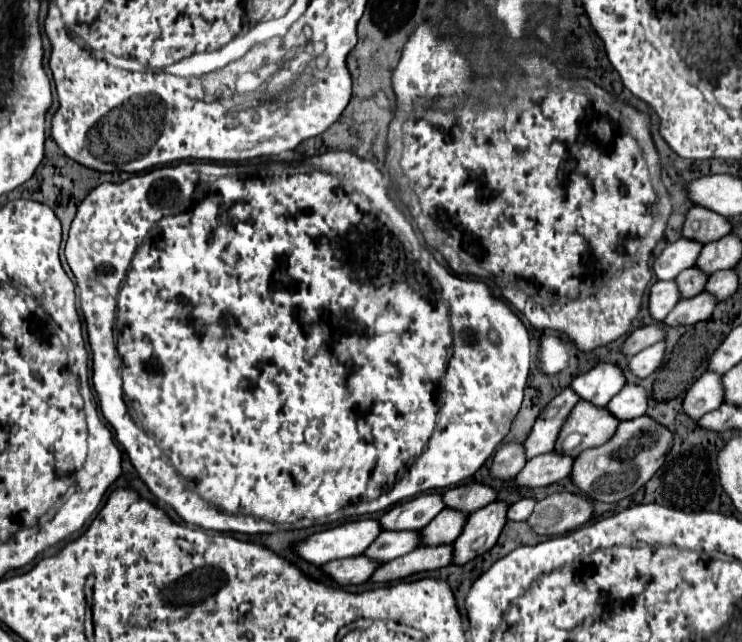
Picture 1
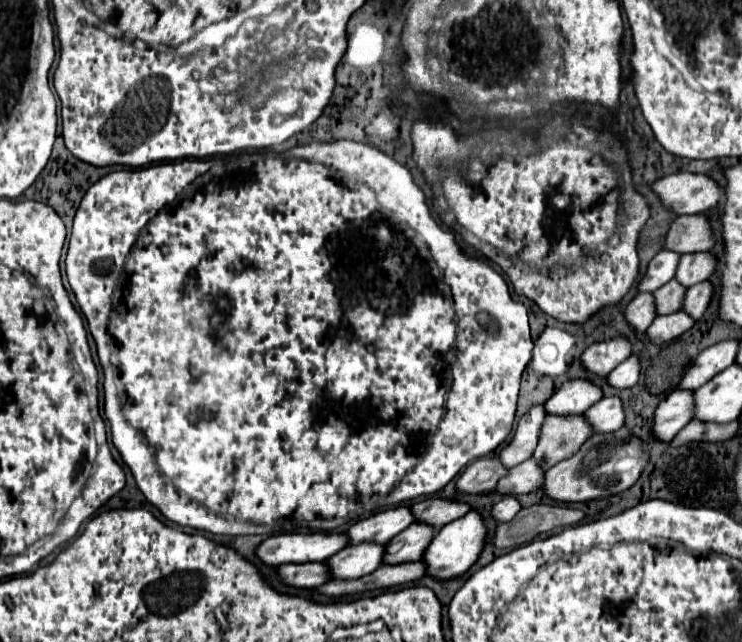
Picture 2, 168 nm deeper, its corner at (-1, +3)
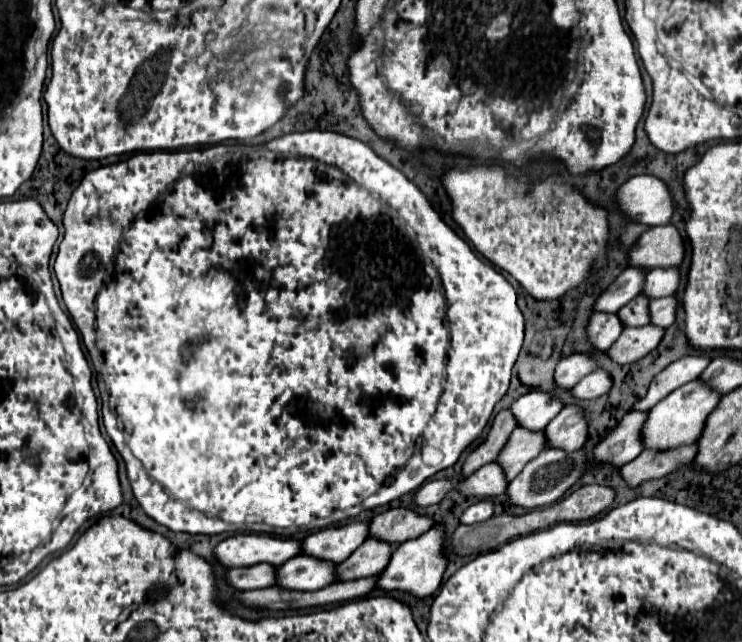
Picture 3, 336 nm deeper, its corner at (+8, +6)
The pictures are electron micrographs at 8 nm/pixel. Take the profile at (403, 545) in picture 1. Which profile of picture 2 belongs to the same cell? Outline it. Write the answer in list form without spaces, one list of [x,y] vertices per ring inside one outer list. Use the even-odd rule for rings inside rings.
[[[359,543],[345,547],[345,551],[339,551],[325,563],[333,571],[335,579],[357,579],[361,575],[369,575],[371,571],[375,571],[381,565],[383,555],[385,555],[385,545]]]

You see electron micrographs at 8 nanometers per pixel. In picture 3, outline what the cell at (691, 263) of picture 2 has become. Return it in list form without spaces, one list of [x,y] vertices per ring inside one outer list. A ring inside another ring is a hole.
[[[656,268],[656,270],[652,270],[652,272],[646,274],[642,294],[648,296],[648,300],[672,296],[676,292],[678,284],[680,284],[678,268],[666,268],[666,270]]]

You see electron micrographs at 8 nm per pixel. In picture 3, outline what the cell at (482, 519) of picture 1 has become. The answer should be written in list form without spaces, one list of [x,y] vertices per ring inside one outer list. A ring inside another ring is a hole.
[[[430,528],[418,540],[408,540],[404,544],[396,546],[390,556],[390,564],[386,564],[384,572],[378,574],[376,590],[382,590],[382,592],[400,590],[400,592],[412,594],[416,598],[426,598],[426,596],[434,594],[440,586],[440,580],[442,580],[442,574],[446,568],[442,544],[444,544],[444,528]]]

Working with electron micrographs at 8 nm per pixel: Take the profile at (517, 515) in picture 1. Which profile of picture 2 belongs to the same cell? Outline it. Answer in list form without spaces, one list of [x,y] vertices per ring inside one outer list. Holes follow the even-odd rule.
[[[503,497],[499,503],[493,505],[493,517],[497,521],[511,521],[521,509],[521,503],[515,497]]]

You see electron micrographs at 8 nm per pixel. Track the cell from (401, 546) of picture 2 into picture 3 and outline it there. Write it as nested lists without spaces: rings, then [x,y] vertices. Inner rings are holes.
[[[368,538],[360,548],[356,548],[356,552],[352,552],[352,556],[348,556],[348,560],[336,566],[336,582],[378,576],[388,564],[390,554],[392,546],[388,542]]]

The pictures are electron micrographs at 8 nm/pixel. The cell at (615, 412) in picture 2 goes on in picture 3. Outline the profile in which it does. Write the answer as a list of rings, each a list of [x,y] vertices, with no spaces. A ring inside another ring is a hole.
[[[566,406],[562,412],[544,428],[546,446],[560,448],[564,452],[580,450],[588,438],[588,426],[584,412],[578,406]]]

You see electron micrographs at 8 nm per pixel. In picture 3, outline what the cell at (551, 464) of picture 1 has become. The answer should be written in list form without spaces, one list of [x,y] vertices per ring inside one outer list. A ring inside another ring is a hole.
[[[484,464],[484,468],[478,468],[474,474],[470,474],[468,478],[464,478],[460,482],[458,492],[462,496],[474,496],[478,500],[484,498],[492,498],[492,496],[500,496],[506,490],[506,478],[504,472],[498,464]]]

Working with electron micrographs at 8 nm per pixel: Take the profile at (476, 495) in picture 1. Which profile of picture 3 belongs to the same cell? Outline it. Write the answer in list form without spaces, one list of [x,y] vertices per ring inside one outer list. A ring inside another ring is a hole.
[[[392,508],[370,520],[368,538],[384,540],[392,546],[398,546],[406,540],[414,540],[432,528],[432,520],[418,516],[408,508]]]

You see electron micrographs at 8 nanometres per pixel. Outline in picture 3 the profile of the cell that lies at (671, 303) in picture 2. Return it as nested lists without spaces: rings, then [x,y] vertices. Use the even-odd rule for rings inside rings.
[[[636,296],[636,300],[630,300],[616,314],[620,316],[620,322],[624,324],[624,328],[638,328],[638,326],[648,324],[650,322],[650,314],[648,314],[646,296]]]

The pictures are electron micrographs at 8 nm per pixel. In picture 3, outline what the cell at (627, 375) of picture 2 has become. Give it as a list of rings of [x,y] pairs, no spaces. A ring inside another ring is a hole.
[[[596,370],[596,372],[590,372],[588,376],[584,376],[572,390],[570,394],[578,400],[594,400],[602,394],[606,394],[612,386],[612,378],[608,372],[604,370]]]

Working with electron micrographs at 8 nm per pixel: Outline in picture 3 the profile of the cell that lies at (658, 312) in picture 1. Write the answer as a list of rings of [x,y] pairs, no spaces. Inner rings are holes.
[[[592,314],[586,324],[586,338],[594,352],[606,352],[622,332],[622,322],[616,314]]]

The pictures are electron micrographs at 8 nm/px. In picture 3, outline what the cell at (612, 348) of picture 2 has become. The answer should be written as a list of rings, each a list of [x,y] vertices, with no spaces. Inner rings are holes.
[[[572,354],[568,358],[562,358],[554,372],[554,384],[558,388],[570,390],[578,380],[590,374],[594,366],[596,366],[596,360],[588,354]]]

